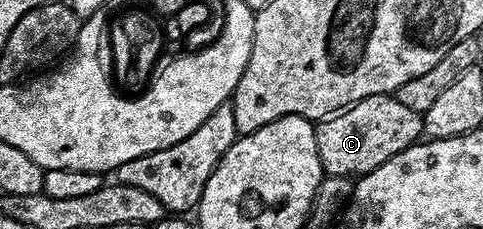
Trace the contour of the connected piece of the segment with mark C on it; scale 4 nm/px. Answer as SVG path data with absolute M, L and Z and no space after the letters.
M394 94L365 97L365 101L355 103L345 111L318 120L315 127L317 153L328 176L368 175L377 169L377 165L389 161L389 157L420 142L422 135L422 114L401 105Z

